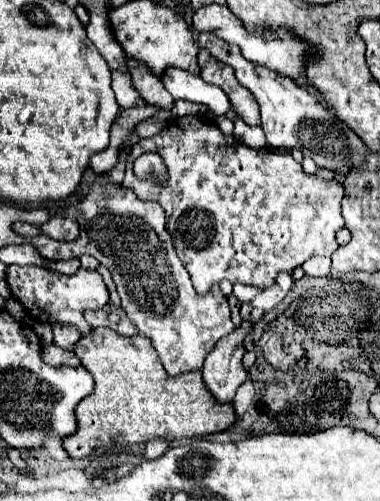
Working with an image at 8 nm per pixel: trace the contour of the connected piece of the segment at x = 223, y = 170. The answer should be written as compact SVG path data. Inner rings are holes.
M176 117L160 133L140 139L128 153L122 187L134 191L138 199L154 199L164 207L166 229L198 295L206 295L222 279L266 289L276 283L278 273L290 273L314 255L330 257L338 249L336 231L344 227L340 213L344 189L338 181L322 181L304 173L302 165L288 153L280 155L268 149L252 149L234 135L224 135L208 117ZM148 151L162 155L168 169L166 183L138 179L132 173L132 159Z

